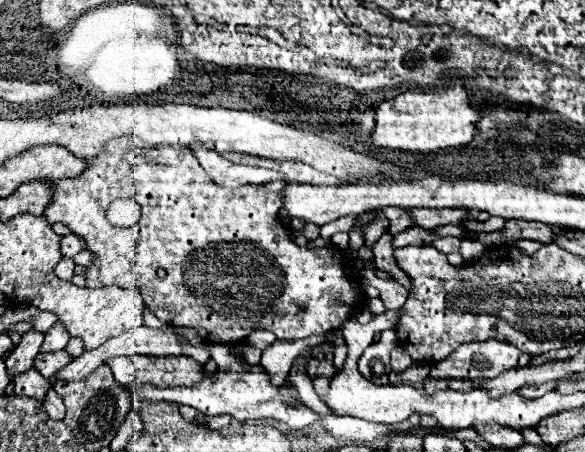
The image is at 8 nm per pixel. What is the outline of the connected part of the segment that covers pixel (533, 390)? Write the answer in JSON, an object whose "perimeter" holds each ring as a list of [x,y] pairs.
{"perimeter":[[[549,381],[549,383],[543,383],[543,385],[527,385],[527,387],[519,389],[519,395],[527,397],[527,399],[535,399],[535,397],[545,395],[547,391],[555,389],[555,385],[557,385],[557,381]]]}

